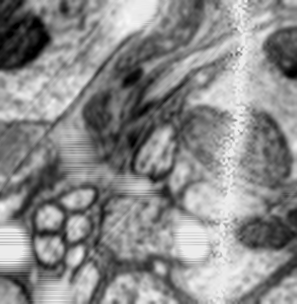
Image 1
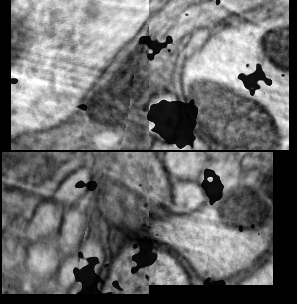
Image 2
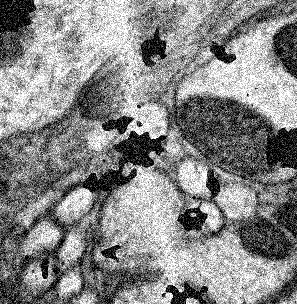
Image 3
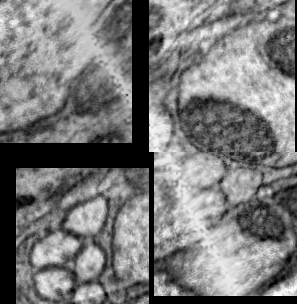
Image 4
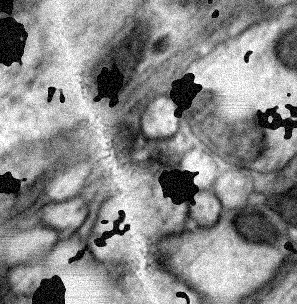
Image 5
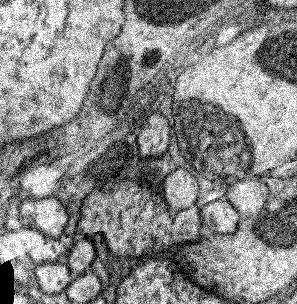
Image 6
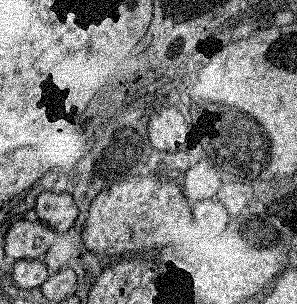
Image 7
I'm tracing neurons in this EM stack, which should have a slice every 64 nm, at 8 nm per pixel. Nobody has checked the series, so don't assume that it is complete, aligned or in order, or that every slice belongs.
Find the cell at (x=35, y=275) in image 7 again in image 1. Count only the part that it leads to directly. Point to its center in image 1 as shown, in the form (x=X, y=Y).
(x=50, y=250)

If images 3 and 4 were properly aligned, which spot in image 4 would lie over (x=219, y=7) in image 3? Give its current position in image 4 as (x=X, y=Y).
(x=211, y=1)

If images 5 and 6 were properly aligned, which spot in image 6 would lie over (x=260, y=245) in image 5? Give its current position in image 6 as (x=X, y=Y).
(x=284, y=251)

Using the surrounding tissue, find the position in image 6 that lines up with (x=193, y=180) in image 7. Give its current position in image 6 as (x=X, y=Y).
(x=170, y=187)

